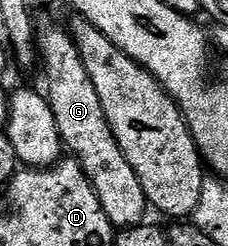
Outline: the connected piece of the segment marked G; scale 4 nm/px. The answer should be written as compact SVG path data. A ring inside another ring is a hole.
M44 26L39 28L36 45L39 62L44 62L44 83L48 86L46 98L50 113L54 113L54 122L58 124L63 150L76 159L86 173L113 228L141 226L145 222L144 214L150 211L148 198L142 189L142 181L138 181L138 173L134 173L134 169L126 161L110 129L110 121L106 121L98 89L94 89L94 81L90 81L90 73L86 73L78 45L65 28L63 31L60 27Z

